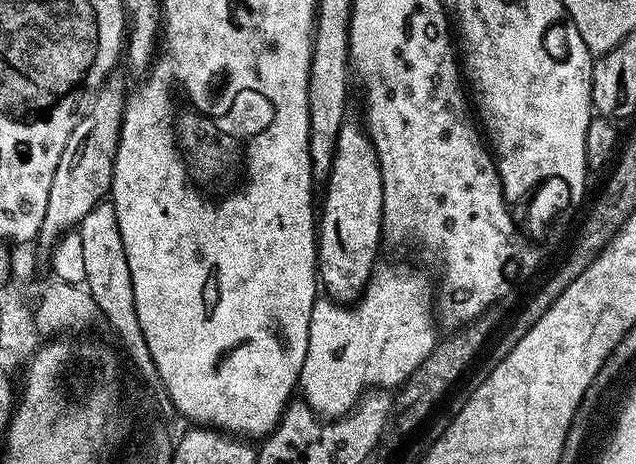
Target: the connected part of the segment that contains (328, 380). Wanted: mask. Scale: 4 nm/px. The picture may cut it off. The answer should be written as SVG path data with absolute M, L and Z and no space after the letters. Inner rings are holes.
M391 267L372 270L370 279L356 302L350 305L332 302L327 297L316 298L309 317L309 343L301 365L298 390L303 390L302 402L316 416L337 419L346 415L368 389L395 389L429 357L435 348L436 320L433 318L433 287L421 275L402 275Z

